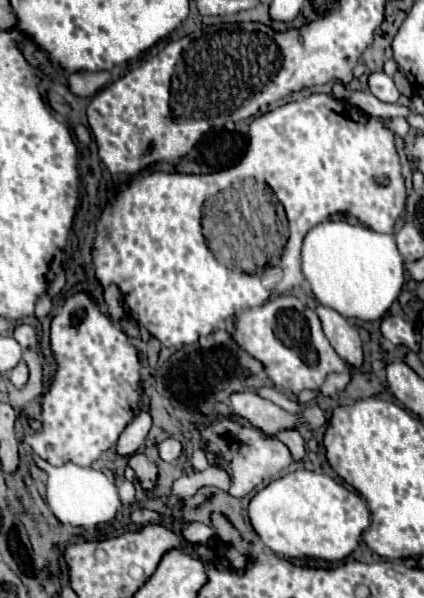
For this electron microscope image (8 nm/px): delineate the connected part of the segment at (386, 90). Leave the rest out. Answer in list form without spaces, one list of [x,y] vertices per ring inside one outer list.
[[[378,71],[378,73],[370,73],[368,77],[368,87],[372,91],[374,97],[378,97],[384,103],[396,103],[400,97],[400,91],[396,89],[392,77],[388,77],[386,73]]]

